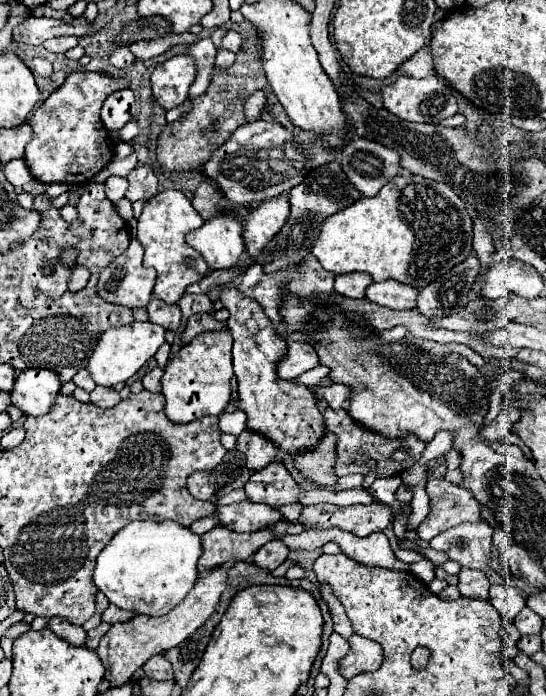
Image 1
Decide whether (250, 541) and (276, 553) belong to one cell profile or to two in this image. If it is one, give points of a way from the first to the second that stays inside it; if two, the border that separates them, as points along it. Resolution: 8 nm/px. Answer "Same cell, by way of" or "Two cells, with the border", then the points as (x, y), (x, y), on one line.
Two cells, with the border (254, 555), (262, 546), (264, 546), (264, 544), (267, 544), (268, 542), (270, 542), (270, 540), (273, 540), (275, 538)

